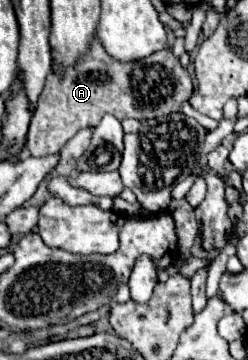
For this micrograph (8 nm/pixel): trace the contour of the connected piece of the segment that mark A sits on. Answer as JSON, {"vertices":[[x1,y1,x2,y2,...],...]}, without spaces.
{"vertices":[[94,38,84,54,84,60,66,66,62,76,56,72,48,74,30,122,26,142,28,152,32,156,58,152,80,128,94,128,104,114,114,114,118,120,150,120,178,112,182,102,190,98,192,90,194,86,190,74,180,66,178,58,174,58,168,48,136,62,118,62,108,56,100,40]]}

